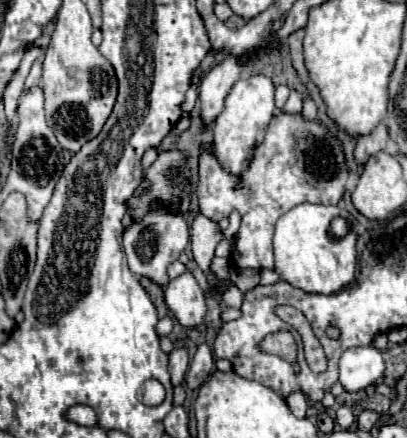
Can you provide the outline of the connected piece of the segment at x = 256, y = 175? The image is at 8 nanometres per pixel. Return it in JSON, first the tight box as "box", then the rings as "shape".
{"box":[198,121,348,269],"shape":[[[306,121],[310,123],[310,135],[306,139],[298,139],[298,143],[294,145],[294,163],[292,163],[292,157],[290,157],[290,167],[282,165],[282,167],[276,167],[276,149],[268,151],[268,153],[262,153],[262,147],[254,149],[254,157],[248,165],[248,169],[242,175],[242,189],[234,189],[236,183],[240,181],[240,175],[230,175],[226,171],[222,171],[222,167],[218,165],[218,161],[214,159],[212,153],[202,153],[200,157],[200,185],[198,185],[198,201],[200,201],[200,213],[214,219],[214,221],[220,221],[224,217],[228,217],[232,213],[232,209],[238,209],[238,213],[242,215],[242,225],[240,225],[240,231],[238,231],[238,239],[236,239],[236,253],[232,257],[232,263],[234,267],[238,269],[244,269],[244,267],[254,267],[254,269],[272,269],[274,267],[274,257],[272,257],[272,233],[274,233],[274,225],[278,221],[278,217],[286,211],[290,211],[292,207],[300,205],[300,203],[322,203],[322,205],[336,205],[342,195],[344,195],[344,185],[348,181],[348,169],[346,169],[346,163],[344,163],[344,153],[342,153],[342,147],[340,143],[316,121]]]}

